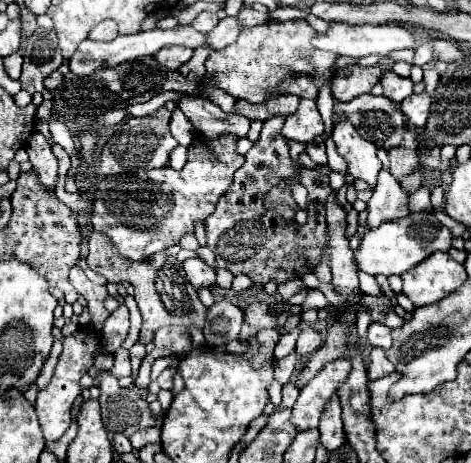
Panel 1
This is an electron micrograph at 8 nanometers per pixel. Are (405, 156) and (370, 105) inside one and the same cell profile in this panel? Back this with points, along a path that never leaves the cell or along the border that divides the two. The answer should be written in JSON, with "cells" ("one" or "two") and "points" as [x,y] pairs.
{"cells":"two","points":[[388,151],[398,148],[402,144],[407,122]]}

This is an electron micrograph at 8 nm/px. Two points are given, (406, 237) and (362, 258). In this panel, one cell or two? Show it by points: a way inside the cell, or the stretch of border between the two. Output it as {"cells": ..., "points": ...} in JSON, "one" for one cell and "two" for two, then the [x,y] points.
{"cells":"one","points":[[385,256]]}

